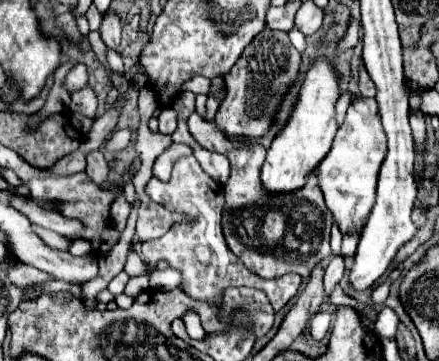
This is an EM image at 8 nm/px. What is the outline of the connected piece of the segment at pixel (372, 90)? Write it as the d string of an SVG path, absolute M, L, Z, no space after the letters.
M360 65L360 79L358 79L358 87L360 87L360 95L362 95L362 97L374 97L374 95L376 95L376 87L374 87L374 83L364 79L364 65Z

